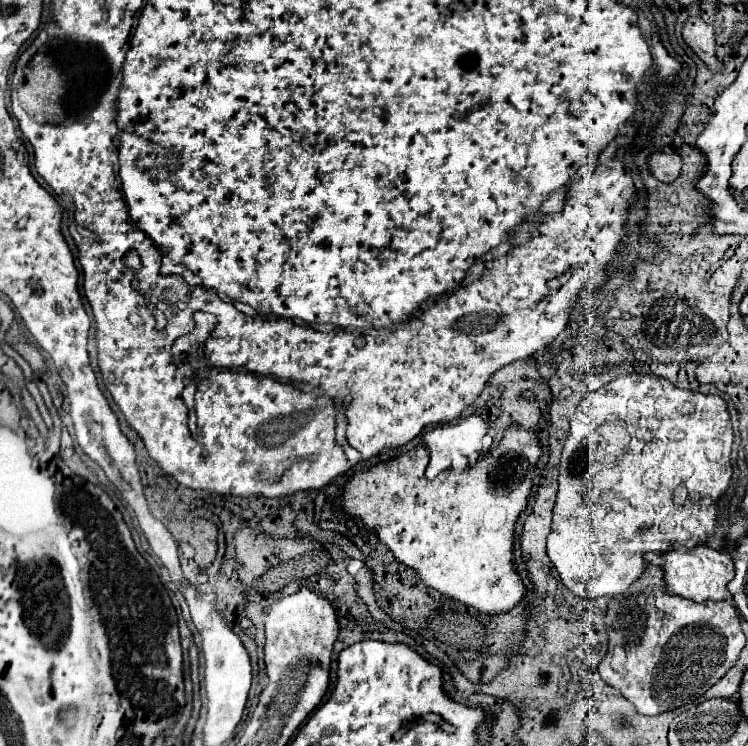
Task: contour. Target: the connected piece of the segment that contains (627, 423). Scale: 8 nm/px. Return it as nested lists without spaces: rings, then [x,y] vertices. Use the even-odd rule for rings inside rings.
[[[626,375],[618,377],[616,381],[604,385],[602,389],[590,393],[586,399],[578,403],[578,409],[574,417],[570,419],[570,435],[562,449],[562,461],[560,461],[560,475],[558,475],[558,499],[554,507],[552,517],[552,529],[548,535],[546,553],[556,567],[562,583],[578,597],[616,597],[624,593],[630,583],[634,583],[642,571],[646,569],[644,555],[646,553],[664,553],[672,545],[698,545],[704,543],[714,533],[716,523],[716,501],[718,495],[722,495],[730,485],[732,465],[730,465],[730,451],[732,451],[732,429],[730,429],[730,415],[726,411],[726,403],[718,395],[704,395],[704,393],[692,393],[674,387],[668,383],[668,379],[656,377],[656,375]]]

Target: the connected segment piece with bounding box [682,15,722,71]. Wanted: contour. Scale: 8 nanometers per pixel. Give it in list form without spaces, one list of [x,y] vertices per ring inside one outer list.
[[[690,15],[682,29],[684,43],[712,69],[718,71],[722,65],[714,55],[714,27],[704,23],[700,17]]]

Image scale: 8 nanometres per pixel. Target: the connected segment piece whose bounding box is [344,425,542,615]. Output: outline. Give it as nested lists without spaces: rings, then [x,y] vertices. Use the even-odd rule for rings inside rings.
[[[518,425],[504,431],[498,445],[504,445],[506,467],[514,467],[518,473],[512,487],[502,489],[502,493],[482,473],[484,469],[496,469],[490,455],[466,471],[448,469],[428,481],[424,477],[428,451],[424,447],[378,463],[364,473],[354,473],[344,489],[346,511],[360,517],[398,561],[416,569],[420,579],[442,595],[488,615],[510,611],[526,597],[526,587],[512,565],[512,537],[514,521],[526,507],[534,465],[542,455],[536,435]],[[494,487],[498,495],[492,493]]]

